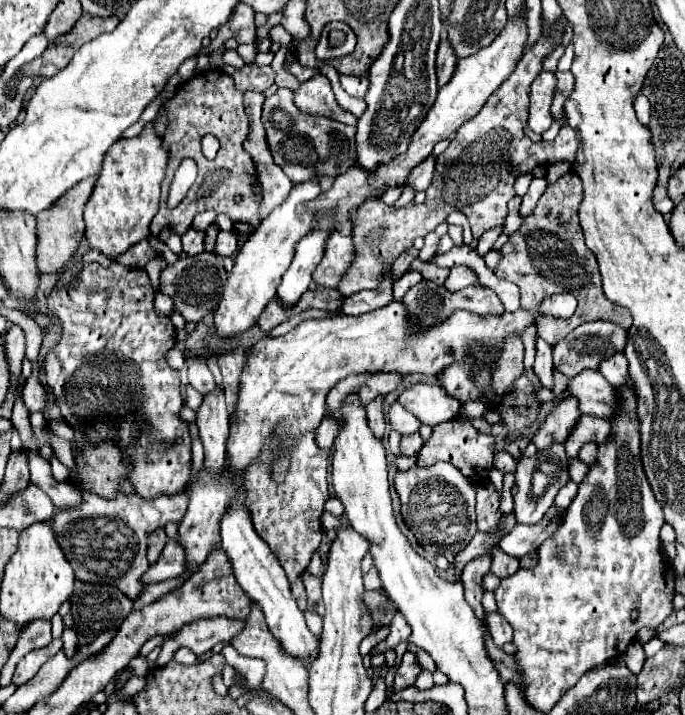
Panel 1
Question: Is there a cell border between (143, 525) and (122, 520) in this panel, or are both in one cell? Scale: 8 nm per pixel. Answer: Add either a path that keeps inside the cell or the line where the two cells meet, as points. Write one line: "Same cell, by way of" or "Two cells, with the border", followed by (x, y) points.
Same cell, by way of (125, 517)

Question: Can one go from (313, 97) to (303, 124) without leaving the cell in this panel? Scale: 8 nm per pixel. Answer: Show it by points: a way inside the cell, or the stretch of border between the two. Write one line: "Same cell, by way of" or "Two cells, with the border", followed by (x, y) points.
Two cells, with the border (293, 94), (293, 101), (295, 107), (299, 109), (299, 111), (302, 111), (304, 114), (309, 114), (313, 117), (328, 117), (329, 119), (344, 123)

